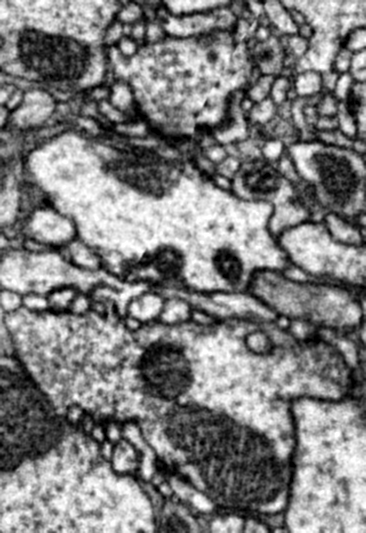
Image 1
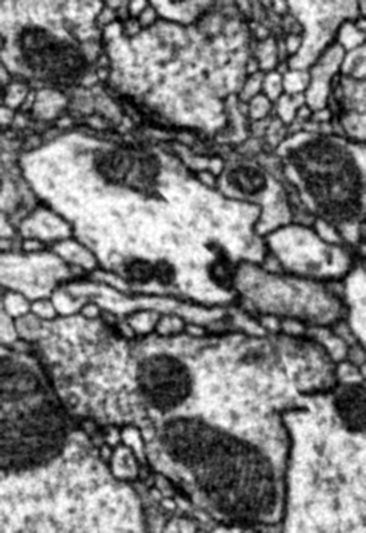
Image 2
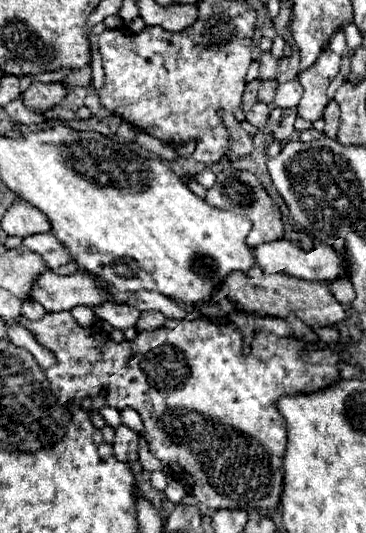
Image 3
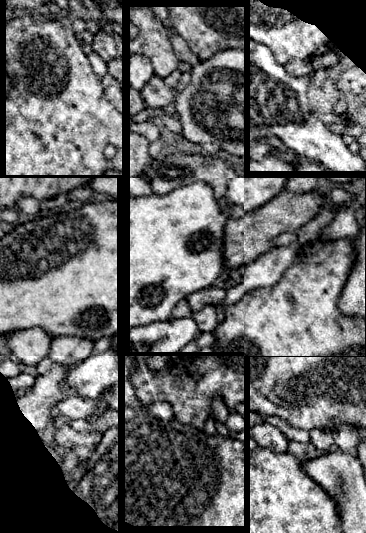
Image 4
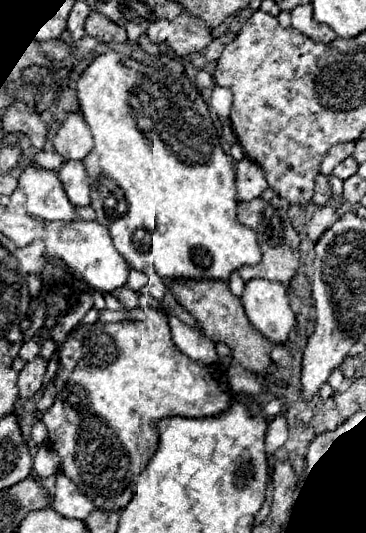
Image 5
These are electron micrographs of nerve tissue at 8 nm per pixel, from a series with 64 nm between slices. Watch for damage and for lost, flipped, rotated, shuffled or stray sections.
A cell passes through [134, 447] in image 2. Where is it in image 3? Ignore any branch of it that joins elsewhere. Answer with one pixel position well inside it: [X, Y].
[129, 418]

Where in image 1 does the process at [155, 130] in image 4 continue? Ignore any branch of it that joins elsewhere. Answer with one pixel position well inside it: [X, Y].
[238, 130]

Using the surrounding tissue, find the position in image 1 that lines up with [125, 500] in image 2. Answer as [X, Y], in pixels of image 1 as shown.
[124, 486]

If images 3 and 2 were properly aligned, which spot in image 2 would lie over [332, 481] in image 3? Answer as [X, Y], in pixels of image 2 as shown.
[328, 493]

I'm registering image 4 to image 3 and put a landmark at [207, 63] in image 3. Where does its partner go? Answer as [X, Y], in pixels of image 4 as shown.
[61, 96]

